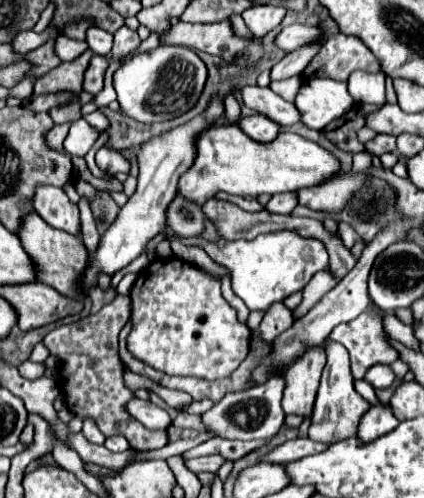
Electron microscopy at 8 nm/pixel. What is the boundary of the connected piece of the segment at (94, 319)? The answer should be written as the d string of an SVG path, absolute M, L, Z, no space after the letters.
M117 295L99 313L87 315L75 323L61 325L49 331L43 339L43 345L49 349L51 355L59 357L59 363L61 363L59 389L67 409L73 415L81 415L81 419L91 417L105 437L123 435L133 449L139 449L139 451L161 449L167 443L167 433L145 429L127 411L127 403L135 397L135 393L123 381L125 367L119 359L117 337L123 325L127 323L129 315L131 315L131 299L127 295Z

